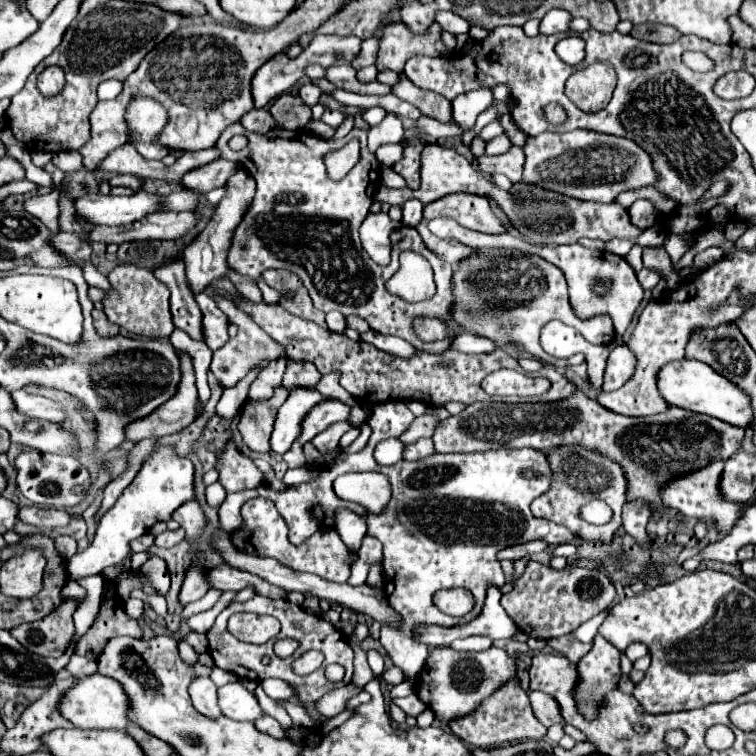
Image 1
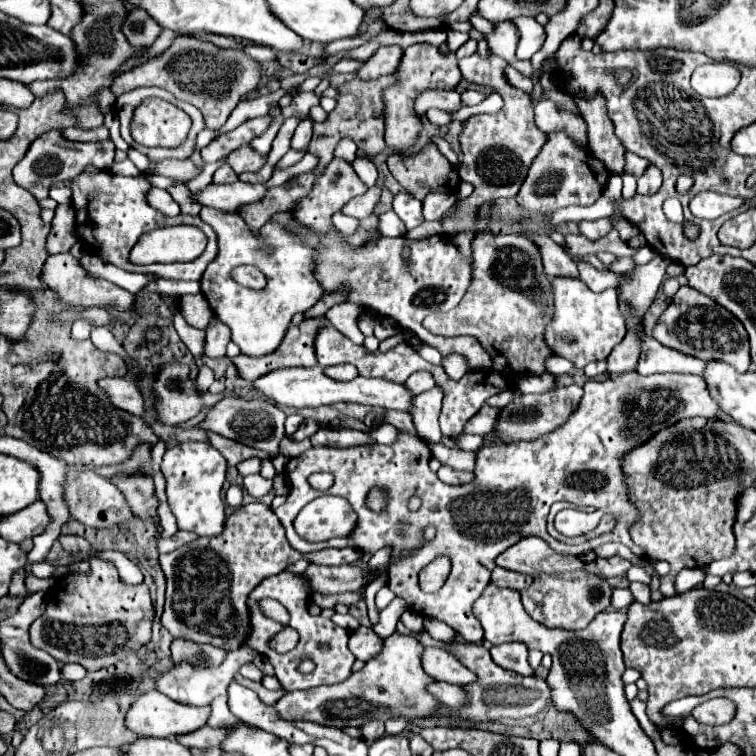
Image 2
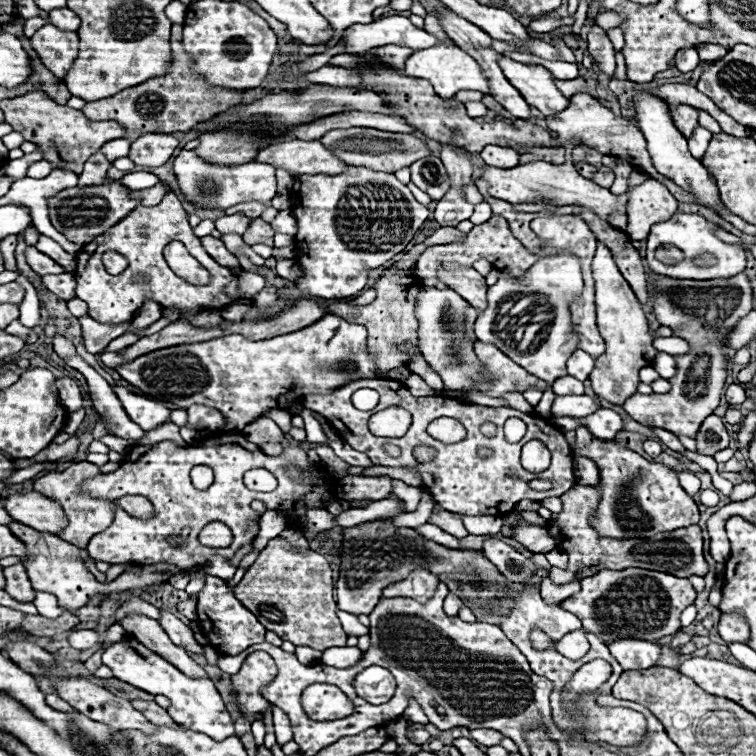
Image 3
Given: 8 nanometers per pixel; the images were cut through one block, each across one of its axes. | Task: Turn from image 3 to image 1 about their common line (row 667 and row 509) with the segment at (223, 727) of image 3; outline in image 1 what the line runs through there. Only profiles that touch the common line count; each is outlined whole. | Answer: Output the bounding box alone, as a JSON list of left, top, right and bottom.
[66,446,194,580]

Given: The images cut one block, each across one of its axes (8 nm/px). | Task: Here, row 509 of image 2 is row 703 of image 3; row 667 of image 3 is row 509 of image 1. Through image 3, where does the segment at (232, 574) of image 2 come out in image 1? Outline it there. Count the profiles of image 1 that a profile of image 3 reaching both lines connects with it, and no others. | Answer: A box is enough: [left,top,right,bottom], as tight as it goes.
[232,498,350,582]

